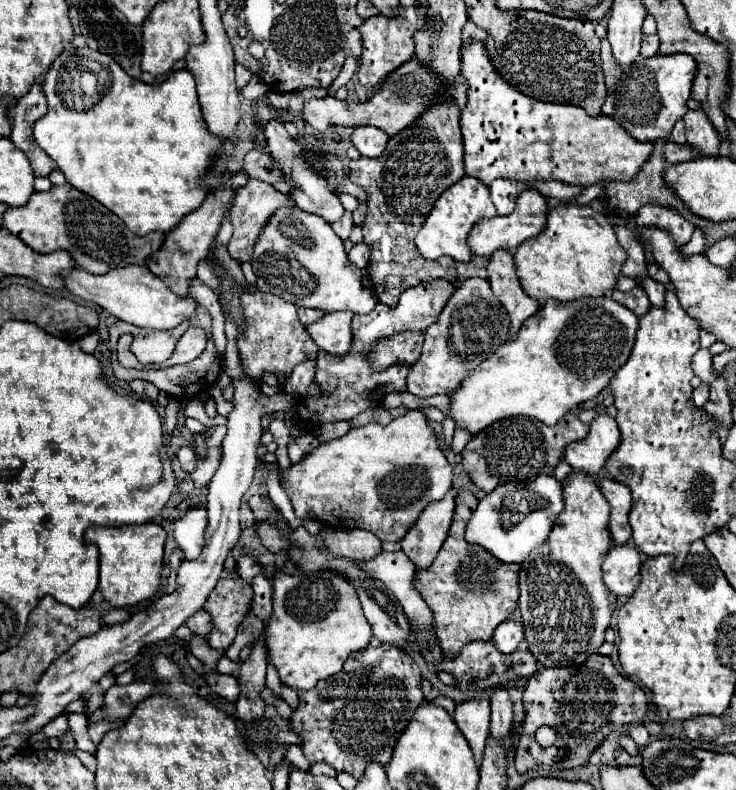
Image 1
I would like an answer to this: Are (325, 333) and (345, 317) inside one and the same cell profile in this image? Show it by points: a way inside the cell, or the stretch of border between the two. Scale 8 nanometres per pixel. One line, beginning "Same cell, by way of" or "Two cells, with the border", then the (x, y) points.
Same cell, by way of (335, 325)

